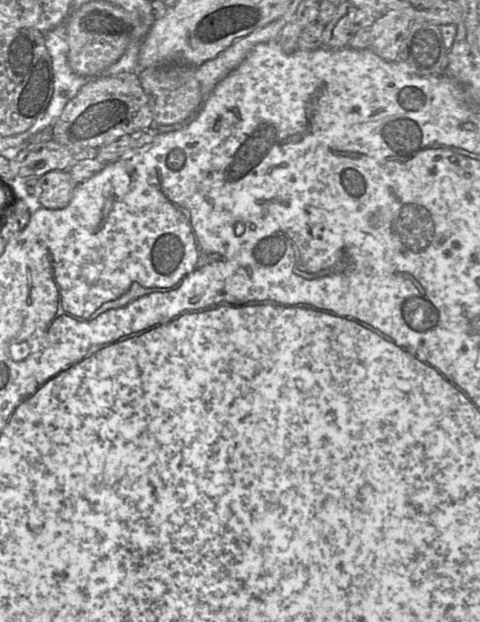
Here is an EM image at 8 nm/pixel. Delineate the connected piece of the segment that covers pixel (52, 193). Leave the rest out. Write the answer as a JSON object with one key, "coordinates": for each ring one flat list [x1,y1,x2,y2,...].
{"coordinates":[[53,170,39,178,41,195,39,203,44,208,61,209,66,207,73,195,77,183,68,171]]}

